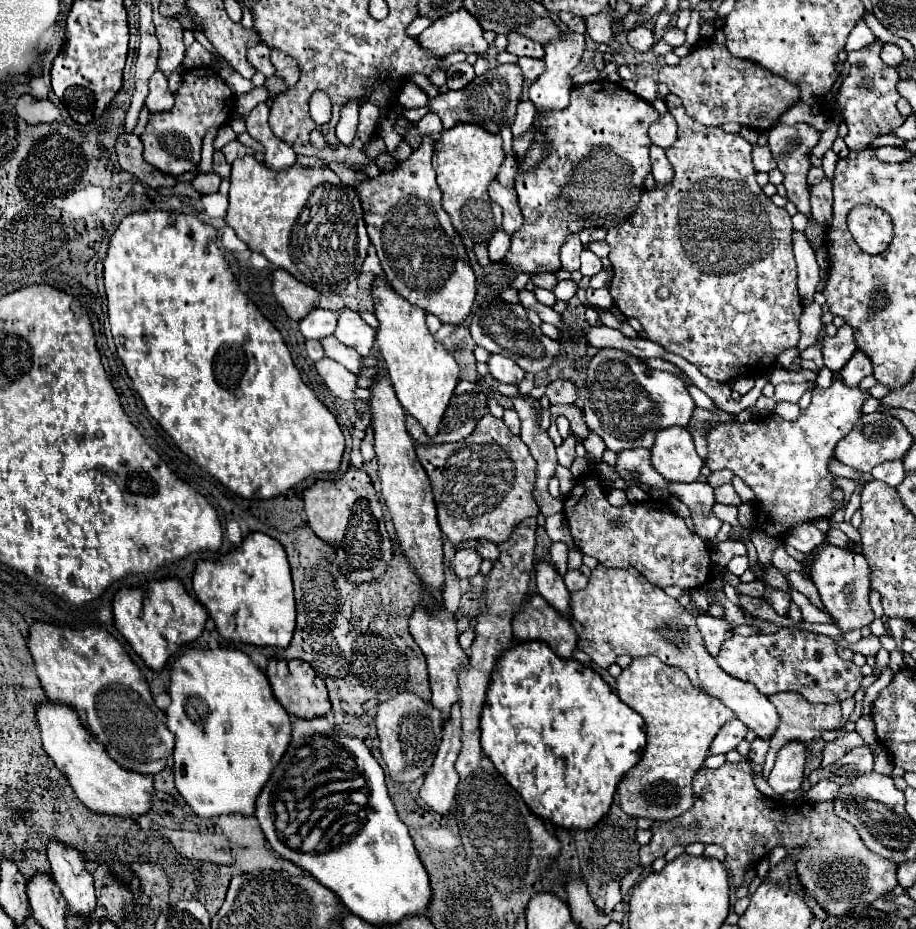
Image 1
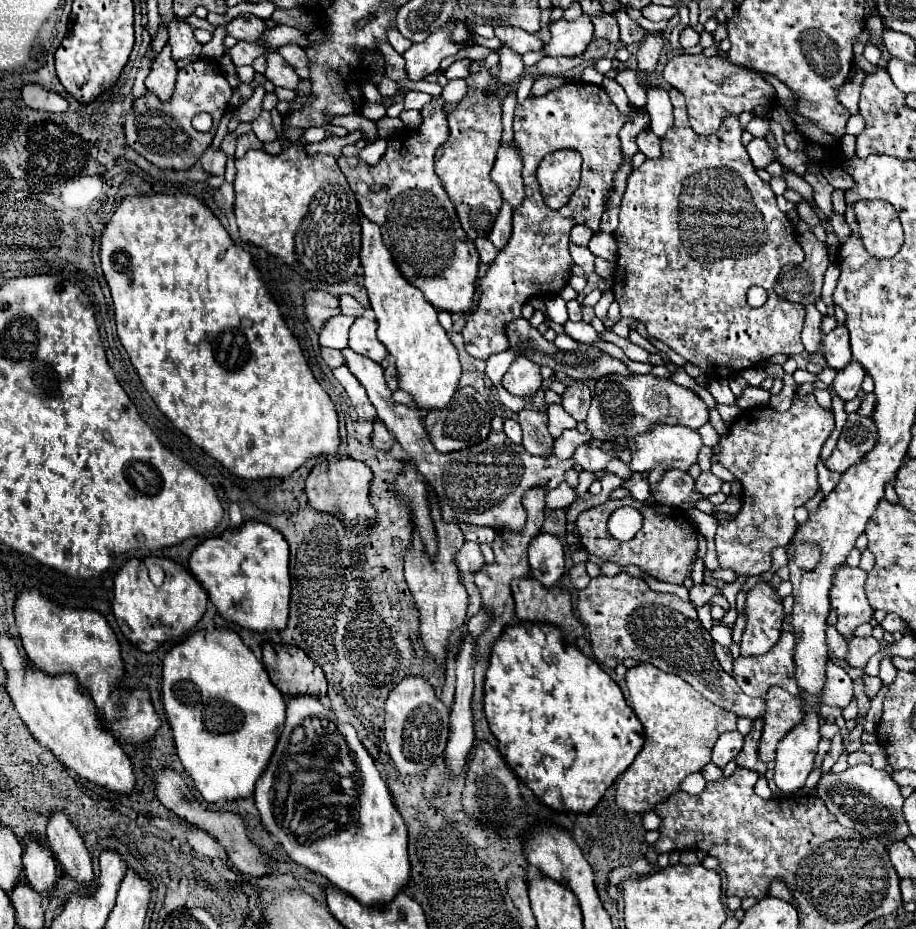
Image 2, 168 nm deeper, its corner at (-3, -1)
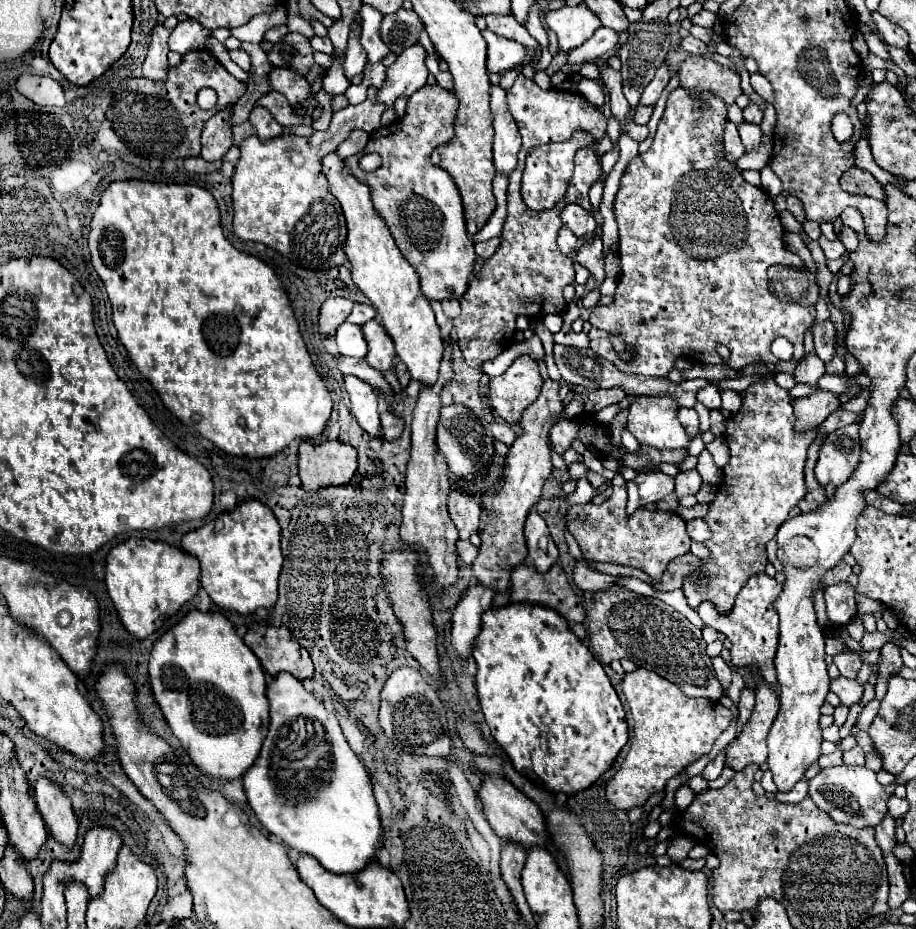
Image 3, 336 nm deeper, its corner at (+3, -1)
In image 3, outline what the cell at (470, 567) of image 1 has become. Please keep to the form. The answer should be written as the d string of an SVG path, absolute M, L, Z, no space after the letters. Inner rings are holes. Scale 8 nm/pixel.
M458 541L458 543L456 543L456 549L458 549L460 559L462 559L466 565L472 565L474 559L478 557L478 547L474 547L470 541Z

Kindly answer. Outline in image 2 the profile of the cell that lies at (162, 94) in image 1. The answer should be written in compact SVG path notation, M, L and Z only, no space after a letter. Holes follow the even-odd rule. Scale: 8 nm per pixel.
M166 45L158 53L158 63L154 63L154 69L146 77L148 91L152 91L160 101L170 101L174 83L176 83L176 73L178 73L178 67L170 57L170 47Z

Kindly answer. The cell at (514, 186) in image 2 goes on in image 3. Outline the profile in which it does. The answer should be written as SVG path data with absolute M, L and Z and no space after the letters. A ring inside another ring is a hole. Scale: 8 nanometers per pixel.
M498 83L490 85L490 109L494 113L494 165L496 165L498 173L510 175L512 169L516 167L516 153L520 149L520 133L516 129L516 123L514 123L512 115L508 113L506 91Z

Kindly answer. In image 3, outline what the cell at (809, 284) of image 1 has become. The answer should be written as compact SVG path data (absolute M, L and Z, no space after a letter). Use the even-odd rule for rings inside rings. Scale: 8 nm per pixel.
M810 355L798 363L794 371L794 381L810 385L810 387L818 387L818 379L822 375L824 375L824 363L816 355Z

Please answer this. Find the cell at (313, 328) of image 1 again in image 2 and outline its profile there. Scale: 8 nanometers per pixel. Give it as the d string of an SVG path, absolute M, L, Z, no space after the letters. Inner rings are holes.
M348 315L330 317L318 335L320 345L332 349L344 349L348 345L348 329L354 323L354 319L356 317L348 317Z

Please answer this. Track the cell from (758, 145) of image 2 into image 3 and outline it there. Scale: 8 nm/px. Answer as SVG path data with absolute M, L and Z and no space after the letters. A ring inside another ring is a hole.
M744 121L744 123L738 127L738 131L740 131L740 139L742 139L746 151L752 151L752 149L756 149L756 147L760 145L760 139L762 139L762 129L760 129L760 125L746 123L746 121Z

